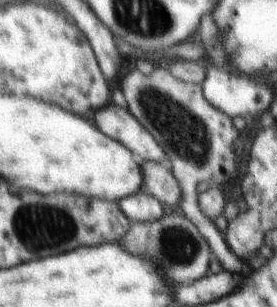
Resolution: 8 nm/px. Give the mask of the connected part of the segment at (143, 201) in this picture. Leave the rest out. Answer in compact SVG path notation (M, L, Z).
M138 192L125 196L117 202L122 212L129 217L131 223L151 223L158 220L167 210L152 196Z

